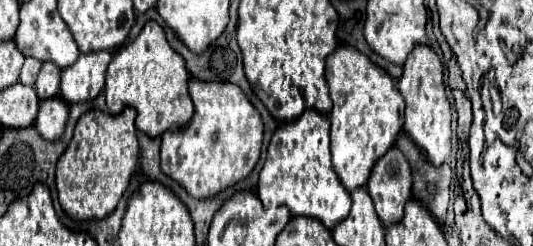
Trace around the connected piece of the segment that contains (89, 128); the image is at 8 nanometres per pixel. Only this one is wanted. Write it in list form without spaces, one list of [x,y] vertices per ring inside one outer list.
[[[125,108],[117,116],[89,110],[79,118],[75,134],[57,162],[57,192],[61,194],[61,208],[73,220],[101,220],[109,216],[127,190],[139,162],[135,114],[135,108]]]

